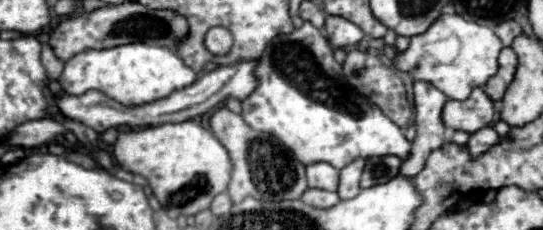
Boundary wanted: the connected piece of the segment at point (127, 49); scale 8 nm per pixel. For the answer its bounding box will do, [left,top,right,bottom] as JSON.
[59,42,197,106]

